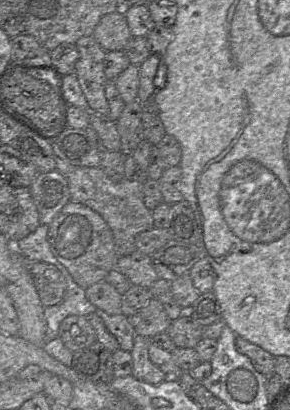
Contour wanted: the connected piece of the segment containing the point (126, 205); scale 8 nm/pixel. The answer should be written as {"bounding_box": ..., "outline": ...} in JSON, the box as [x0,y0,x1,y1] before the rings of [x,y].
{"bounding_box":[67,166,154,257],"outline":[[[100,166],[75,167],[67,174],[67,179],[71,200],[98,213],[110,227],[119,257],[137,250],[137,237],[154,228],[152,210],[144,202],[144,183],[128,179],[113,181]]]}

